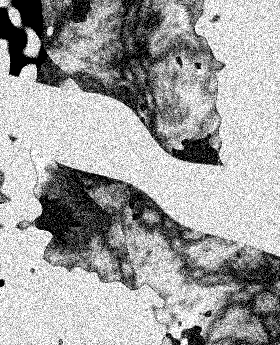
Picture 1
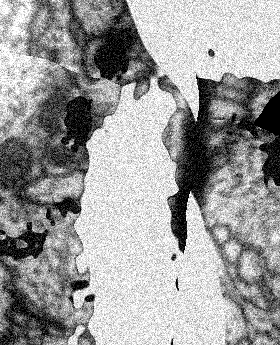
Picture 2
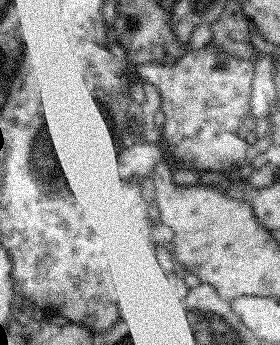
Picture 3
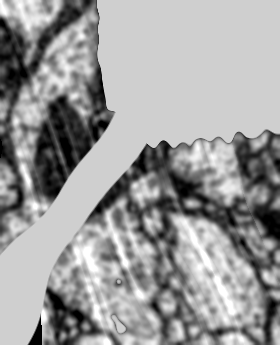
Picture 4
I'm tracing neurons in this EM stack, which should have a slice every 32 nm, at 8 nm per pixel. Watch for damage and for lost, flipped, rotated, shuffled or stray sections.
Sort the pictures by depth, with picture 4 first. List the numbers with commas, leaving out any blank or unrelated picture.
4, 1, 3, 2

